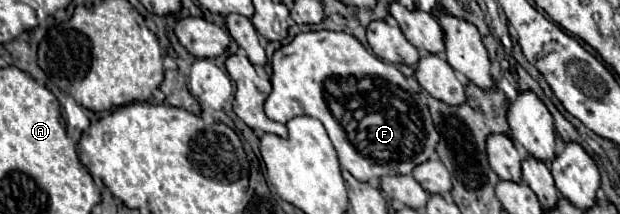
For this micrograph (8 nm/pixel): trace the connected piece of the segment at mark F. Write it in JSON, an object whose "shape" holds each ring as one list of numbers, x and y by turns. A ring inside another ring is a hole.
{"shape":[[315,30,315,32,301,32,301,34,297,34,291,44,279,48,279,50,273,54,273,76,271,76,271,84,273,84,273,92,271,92,269,98,265,100,265,114,267,114,267,118,271,118,271,120,275,120,275,122,281,122,281,124,287,124,287,122,289,122,291,118,295,118,295,116,313,116,313,118,317,118,317,120,325,126,325,130,327,130,327,134,329,134,329,138,331,138,331,142,333,142,333,146,335,146,335,150,337,150,337,154,339,154,341,168,347,170,347,172,351,172,351,176,355,176,359,182,377,182,377,180,383,178,383,176,397,176,397,174,403,174,403,176,405,176,405,174,411,174,415,166,419,166,419,164,423,164,423,162,435,158,435,146,437,146,437,142,439,142,439,134,437,134,437,130,435,130,433,118,431,118,431,114,429,114,429,108,421,102,419,94,411,88,409,80,397,70,397,66,385,64,385,62,379,60,375,54,369,54,369,52,361,46,361,42,359,42,355,36,347,34,347,32]]}

